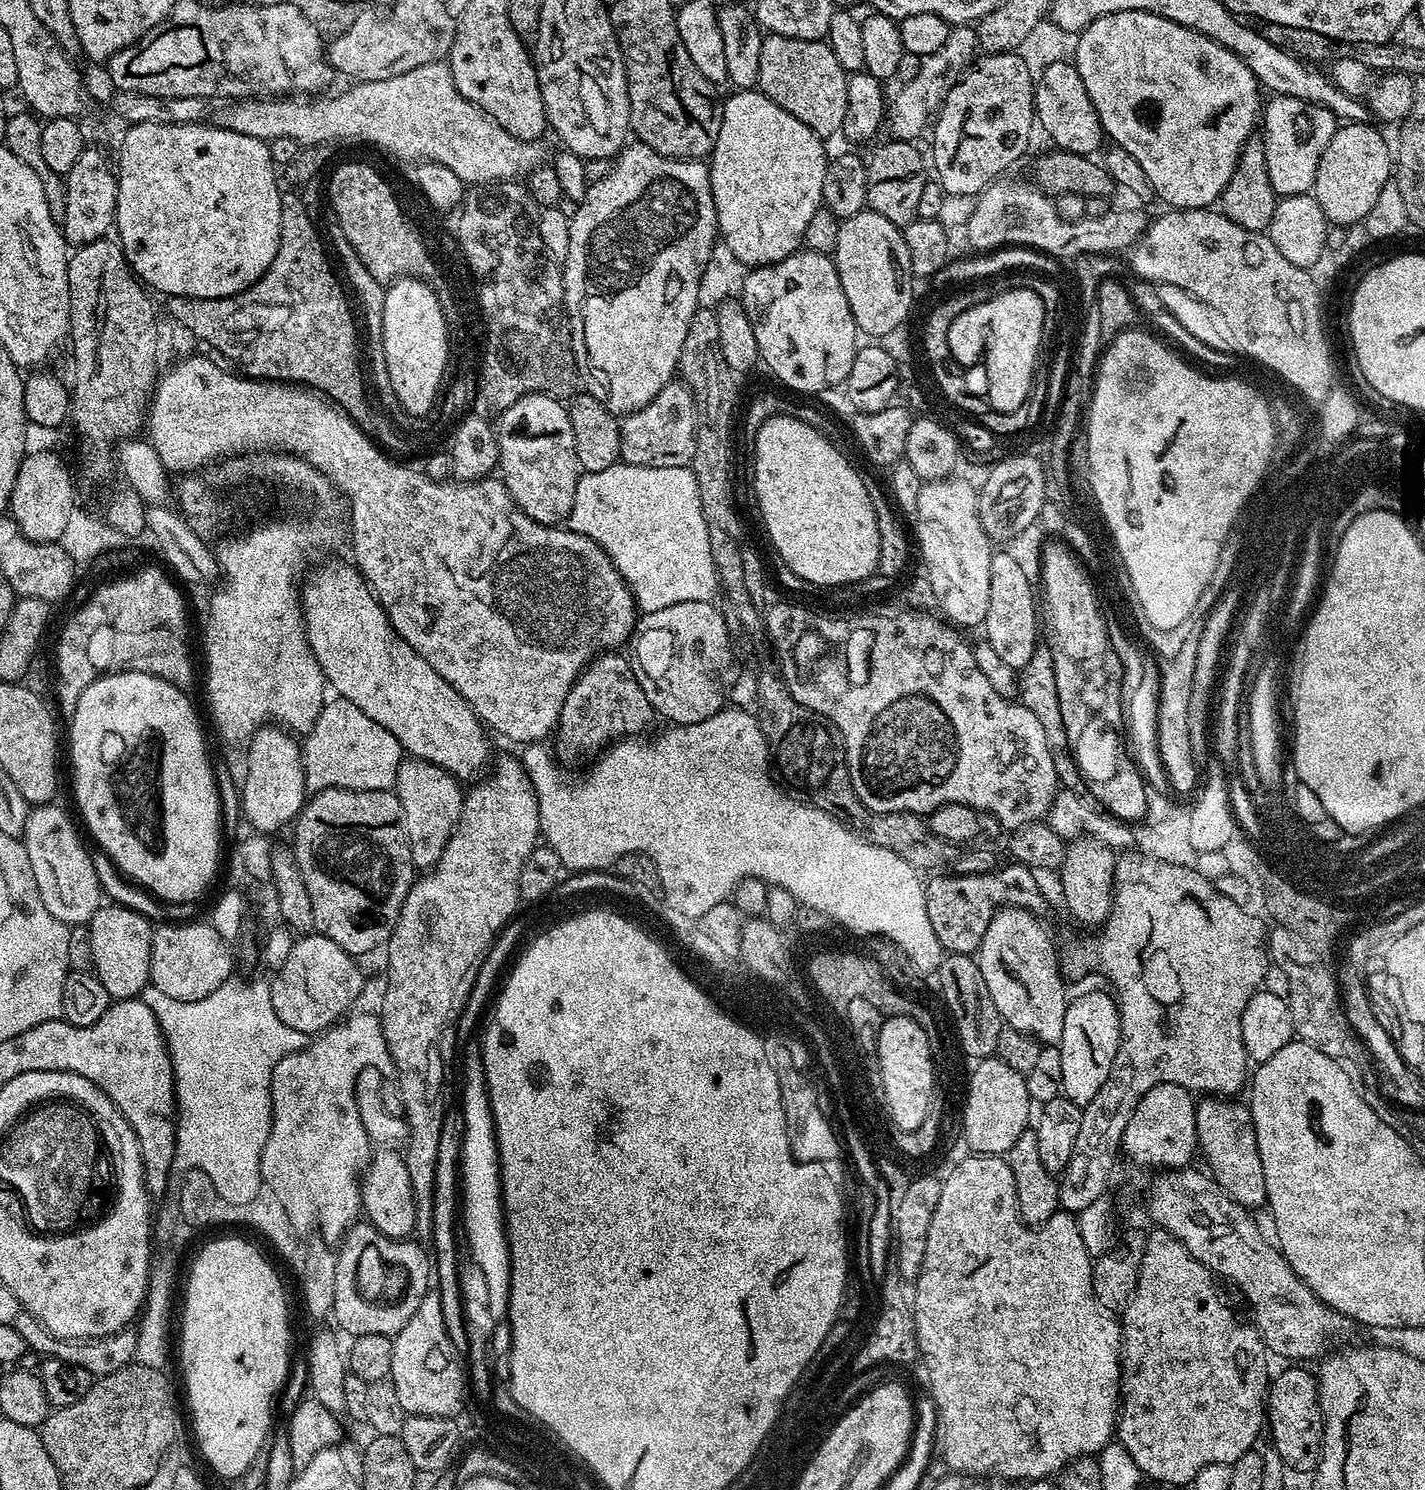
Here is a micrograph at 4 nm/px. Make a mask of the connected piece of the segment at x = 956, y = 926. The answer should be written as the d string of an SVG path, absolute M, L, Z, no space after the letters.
M1012 862L1009 863L1009 868L1001 867L999 870L986 873L984 875L961 875L957 878L955 875L949 874L950 876L944 876L948 874L936 874L936 876L931 881L930 879L927 881L926 887L924 889L924 893L926 894L926 906L923 911L926 913L926 923L930 926L934 926L934 934L938 934L938 942L942 942L942 946L944 947L945 953L948 954L972 954L979 949L980 943L982 942L982 934L986 934L986 926L990 926L990 918L994 915L997 910L1004 905L1011 906L1013 908L1026 908L1029 912L1033 914L1040 914L1040 911L1044 908L1044 896L1040 893L1040 888L1036 885L1036 880L1034 877L1033 869L1019 863Z

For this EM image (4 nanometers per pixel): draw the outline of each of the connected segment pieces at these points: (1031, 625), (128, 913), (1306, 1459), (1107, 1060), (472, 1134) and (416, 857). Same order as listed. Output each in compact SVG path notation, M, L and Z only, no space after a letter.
M1008 551L995 553L990 562L990 606L986 609L986 618L982 625L983 639L994 646L998 658L1006 662L1013 670L1018 670L1030 662L1030 654L1034 654L1038 643L1036 637L1036 608L1038 612L1038 596L1032 593L1034 583L1026 578L1025 571L1018 560L1012 558Z
M104 902L87 926L92 955L91 971L95 972L98 982L106 986L113 1001L139 997L140 993L149 987L152 978L150 954L153 925L142 914L130 910L124 904Z
M1288 1366L1285 1372L1275 1373L1266 1397L1266 1430L1272 1434L1271 1447L1278 1453L1288 1470L1293 1473L1315 1473L1320 1465L1320 1455L1324 1445L1324 1411L1320 1405L1320 1385L1317 1377L1307 1372L1304 1366Z
M1088 992L1085 996L1078 997L1077 1000L1073 999L1064 1015L1062 1038L1058 1045L1062 1054L1063 1095L1070 1097L1075 1104L1081 1106L1089 1104L1094 1098L1094 1094L1098 1094L1098 1090L1102 1090L1102 1082L1106 1082L1116 1053L1120 1051L1122 1035L1120 1031L1120 1009L1117 1001L1109 993L1108 996L1104 992Z
M479 1055L464 1064L464 1143L460 1150L462 1181L462 1232L468 1235L472 1260L484 1279L488 1291L488 1316L503 1325L508 1318L508 1295L512 1285L512 1259L508 1257L508 1233L504 1222L504 1205L500 1186L500 1162L496 1146L496 1129L492 1105L488 1102L488 1085L484 1083L484 1062Z
M404 758L398 766L394 791L402 806L402 827L412 851L413 869L430 870L438 858L442 858L446 842L460 823L465 789L461 781L451 776L442 766L431 764L429 760Z

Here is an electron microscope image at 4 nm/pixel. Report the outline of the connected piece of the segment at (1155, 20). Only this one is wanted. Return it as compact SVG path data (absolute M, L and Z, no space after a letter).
M1116 12L1098 18L1084 31L1079 33L1080 41L1076 44L1074 63L1082 82L1086 86L1086 94L1090 94L1090 102L1094 102L1094 110L1104 127L1104 135L1115 147L1126 150L1142 166L1142 171L1150 182L1153 193L1168 203L1172 210L1187 210L1190 208L1207 209L1219 201L1226 182L1230 182L1230 174L1234 174L1236 163L1244 144L1257 131L1258 121L1262 116L1262 87L1254 74L1246 66L1242 58L1236 56L1230 49L1223 48L1218 42L1194 29L1176 24L1166 17L1156 16L1148 12Z

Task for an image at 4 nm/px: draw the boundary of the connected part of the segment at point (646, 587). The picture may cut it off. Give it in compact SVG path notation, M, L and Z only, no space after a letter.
M617 462L614 466L610 466L606 470L584 472L579 477L577 488L574 490L573 510L567 516L566 524L571 531L582 534L583 536L589 536L594 542L598 542L598 546L604 548L609 559L612 560L617 571L620 572L621 579L631 589L641 613L647 614L659 608L674 606L678 602L711 601L713 599L712 595L718 592L718 577L716 575L716 567L714 566L714 558L712 557L710 538L706 530L706 518L702 514L702 502L698 498L698 486L696 485L696 479L694 478L691 467L651 468L650 466L634 466L633 464Z

